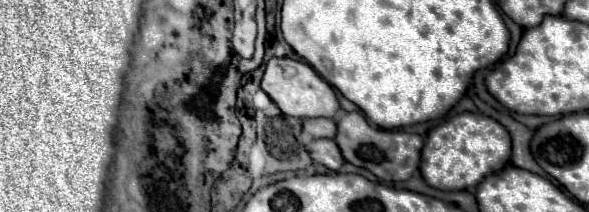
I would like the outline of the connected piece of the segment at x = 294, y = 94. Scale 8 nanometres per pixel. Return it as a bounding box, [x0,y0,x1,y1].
[261,58,339,118]

